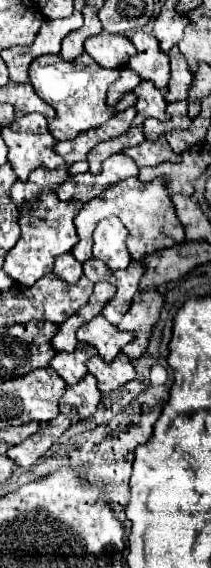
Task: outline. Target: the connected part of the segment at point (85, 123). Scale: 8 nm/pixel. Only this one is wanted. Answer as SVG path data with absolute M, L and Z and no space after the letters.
M87 53L73 61L63 61L61 55L43 55L29 67L29 81L35 87L35 93L55 109L55 119L49 121L49 129L57 141L75 139L79 133L105 125L115 113L135 105L133 93L125 93L115 107L107 105L107 89L117 77L117 69L103 69L91 57L87 57Z

